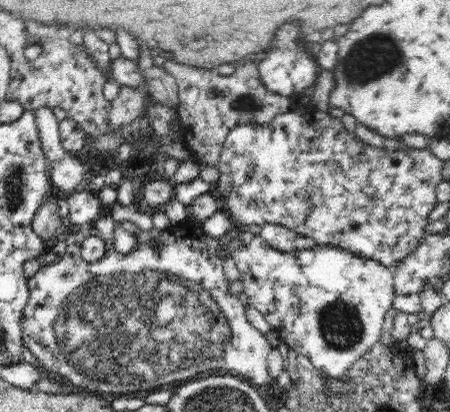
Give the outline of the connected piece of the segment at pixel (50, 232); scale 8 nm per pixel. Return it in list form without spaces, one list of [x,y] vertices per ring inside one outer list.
[[[51,194],[47,197],[42,205],[36,210],[30,222],[34,234],[36,234],[43,243],[57,236],[66,225],[65,219],[60,217],[60,214],[57,212],[55,204],[56,196],[58,195]]]

